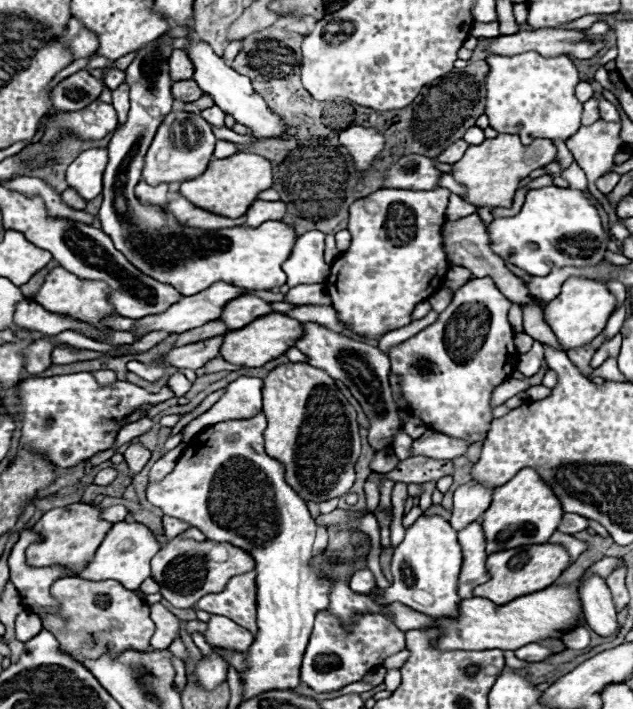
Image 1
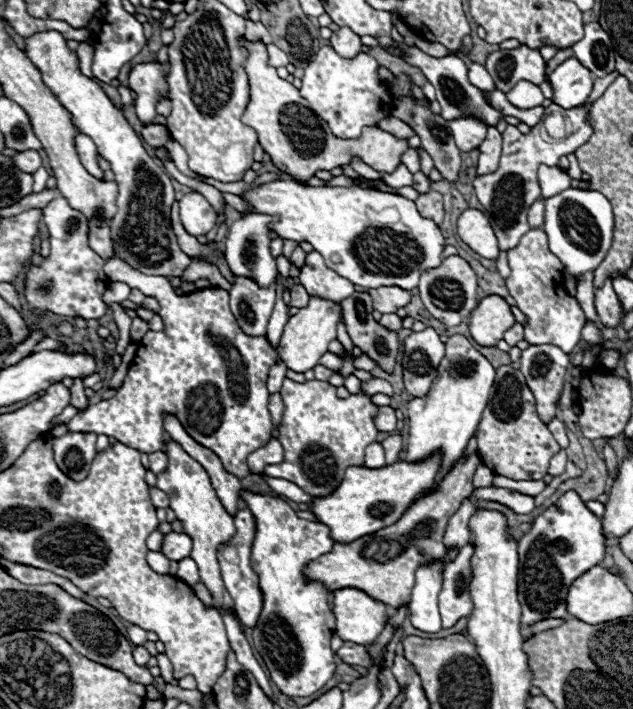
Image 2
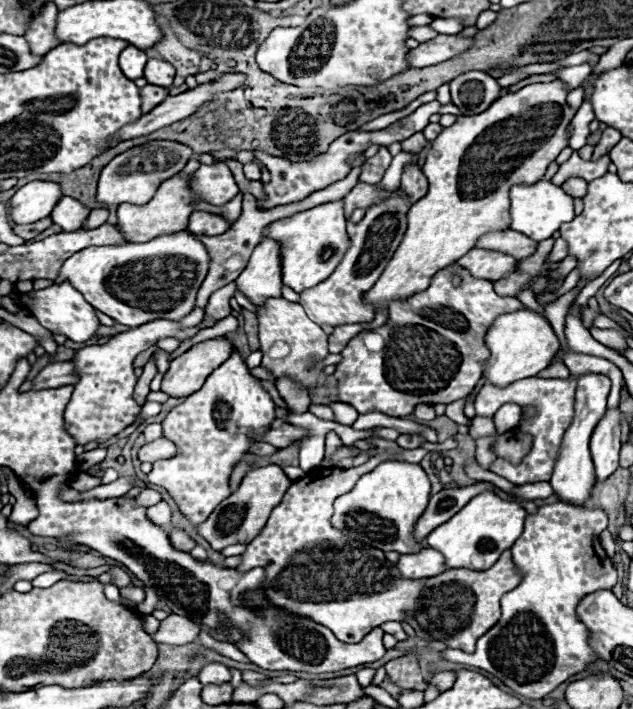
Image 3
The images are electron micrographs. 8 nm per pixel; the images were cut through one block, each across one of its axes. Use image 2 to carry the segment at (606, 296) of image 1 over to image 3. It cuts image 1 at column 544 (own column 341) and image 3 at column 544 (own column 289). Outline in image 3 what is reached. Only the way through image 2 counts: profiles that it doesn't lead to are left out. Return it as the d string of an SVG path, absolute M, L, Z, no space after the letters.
M520 310L514 314L500 316L494 322L494 326L486 332L484 344L490 350L490 356L484 362L482 380L502 388L510 386L516 380L536 376L550 364L552 356L560 350L560 340L556 338L550 322L532 310Z

